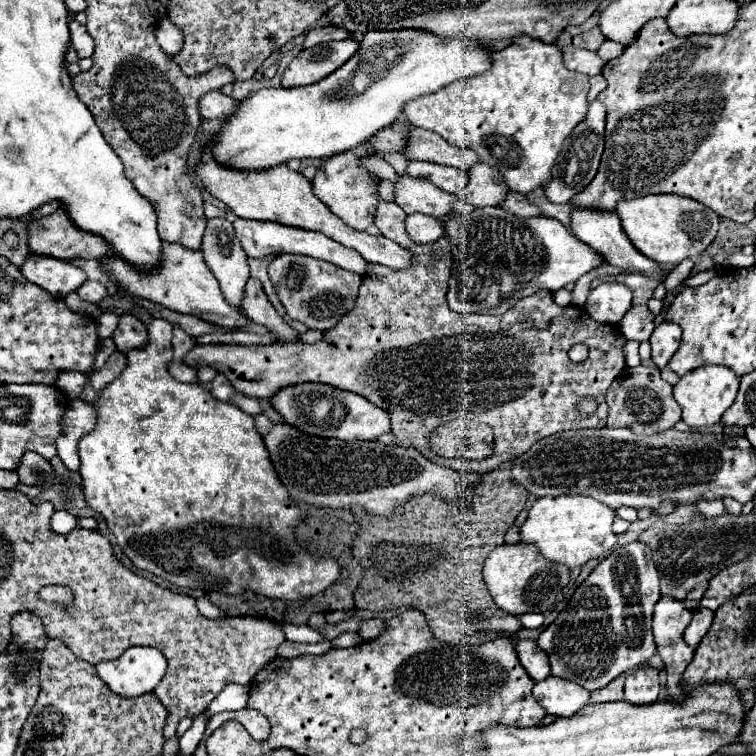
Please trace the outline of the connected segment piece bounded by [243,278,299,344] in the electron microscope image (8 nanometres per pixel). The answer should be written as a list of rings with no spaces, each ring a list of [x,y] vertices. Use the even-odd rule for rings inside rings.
[[[249,278],[249,282],[247,282],[247,304],[243,304],[243,312],[255,324],[261,324],[263,328],[267,328],[267,332],[275,334],[277,336],[275,342],[281,342],[281,344],[297,344],[299,342],[299,332],[293,330],[277,314],[277,310],[267,300],[267,296],[261,288],[261,282],[255,278]]]

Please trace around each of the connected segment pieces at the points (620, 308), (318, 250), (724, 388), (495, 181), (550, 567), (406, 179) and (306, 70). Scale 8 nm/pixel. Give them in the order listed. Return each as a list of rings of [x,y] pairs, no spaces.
[[[621,282],[597,284],[585,302],[585,312],[601,324],[619,324],[631,308],[633,294]]]
[[[237,218],[233,222],[235,226],[235,234],[245,250],[245,254],[249,258],[263,258],[263,256],[269,256],[269,254],[283,254],[283,252],[291,252],[291,254],[303,254],[303,256],[313,256],[313,258],[319,258],[319,260],[327,260],[339,268],[345,268],[345,270],[351,270],[359,276],[363,276],[369,268],[369,262],[355,250],[335,242],[335,240],[329,240],[325,234],[319,234],[319,232],[309,232],[309,230],[299,230],[299,228],[293,228],[293,226],[281,226],[277,222],[255,222],[255,220],[243,220],[243,218]]]
[[[711,364],[681,376],[681,380],[673,386],[673,396],[683,408],[683,422],[691,428],[701,428],[717,424],[721,420],[723,412],[733,404],[737,390],[739,390],[739,378],[729,368]]]
[[[473,164],[467,170],[467,184],[457,194],[459,200],[465,200],[473,204],[475,208],[481,206],[499,206],[503,202],[503,196],[507,192],[507,186],[503,180],[499,180],[499,172],[487,164]]]
[[[515,544],[499,546],[489,554],[483,568],[483,578],[497,606],[507,614],[521,616],[529,612],[547,612],[561,588],[569,582],[569,570],[539,556],[537,548]]]
[[[399,176],[395,182],[395,198],[393,202],[403,208],[405,214],[427,214],[433,218],[443,218],[451,212],[453,202],[457,198],[439,190],[437,186],[429,184],[423,178],[413,176]]]
[[[353,38],[305,48],[285,68],[281,76],[281,86],[295,88],[315,84],[327,74],[335,72],[341,64],[345,64],[355,54],[357,48],[359,44]]]

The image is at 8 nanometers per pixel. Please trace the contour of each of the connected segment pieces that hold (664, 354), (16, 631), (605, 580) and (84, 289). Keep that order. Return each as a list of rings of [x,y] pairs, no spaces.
[[[661,322],[649,338],[653,350],[653,362],[659,368],[665,368],[667,360],[675,354],[681,344],[681,330],[673,322]]]
[[[21,612],[19,616],[13,616],[11,632],[13,632],[13,644],[9,648],[11,654],[15,654],[17,650],[43,650],[47,642],[47,634],[43,630],[41,620],[31,612]]]
[[[631,542],[615,548],[575,590],[555,622],[541,632],[537,646],[549,656],[551,674],[573,680],[593,692],[625,670],[647,664],[657,652],[651,616],[659,598],[659,574],[647,544]]]
[[[85,280],[83,286],[77,288],[77,294],[87,300],[87,302],[99,302],[107,296],[107,288],[101,284],[101,282],[93,282],[93,280]]]

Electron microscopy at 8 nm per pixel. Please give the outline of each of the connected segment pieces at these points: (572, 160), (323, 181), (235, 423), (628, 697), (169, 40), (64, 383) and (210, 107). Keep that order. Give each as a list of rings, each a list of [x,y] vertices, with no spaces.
[[[595,100],[589,104],[589,112],[587,112],[585,120],[571,132],[571,136],[569,136],[567,144],[563,146],[563,152],[555,164],[553,180],[545,188],[545,194],[551,202],[555,202],[555,204],[569,202],[571,196],[585,190],[589,186],[589,182],[595,178],[601,154],[603,154],[603,144],[605,144],[603,130],[605,130],[605,106]]]
[[[351,152],[337,154],[333,158],[327,158],[319,166],[317,176],[313,178],[313,192],[347,226],[351,226],[355,230],[367,230],[375,218],[375,186],[369,184],[371,176],[373,174],[369,174],[365,168],[361,168],[359,158],[353,156]]]
[[[154,318],[151,324],[147,326],[149,332],[149,344],[145,350],[137,350],[127,354],[127,366],[115,378],[109,386],[105,386],[99,392],[97,400],[97,424],[89,436],[83,436],[77,444],[79,452],[79,474],[83,478],[83,492],[85,500],[89,506],[103,514],[107,528],[115,534],[117,544],[123,548],[123,552],[131,558],[135,566],[141,570],[149,570],[155,576],[161,576],[163,580],[169,580],[177,586],[183,588],[199,588],[199,590],[219,590],[227,594],[239,594],[245,588],[251,588],[257,594],[269,596],[269,598],[283,598],[283,600],[297,600],[303,596],[317,594],[325,590],[329,584],[333,584],[339,578],[339,566],[331,558],[313,558],[309,552],[305,552],[303,546],[295,540],[293,528],[301,520],[301,512],[295,504],[287,500],[287,490],[283,484],[279,484],[279,478],[275,476],[275,470],[269,460],[269,452],[265,450],[265,444],[255,430],[253,416],[243,412],[239,406],[231,402],[221,402],[211,396],[211,392],[205,392],[201,384],[183,384],[177,382],[169,372],[167,372],[167,362],[173,358],[173,346],[171,346],[172,324],[161,318]]]
[[[643,666],[633,670],[625,678],[625,702],[629,704],[653,704],[659,698],[659,672],[651,666]]]
[[[163,18],[155,30],[157,42],[162,50],[168,55],[175,55],[180,52],[183,46],[183,35],[168,18]]]
[[[75,370],[61,372],[59,380],[57,380],[57,388],[69,398],[79,398],[85,384],[87,384],[87,374],[75,372]]]
[[[209,92],[199,100],[199,112],[203,118],[219,118],[219,120],[229,120],[237,110],[239,110],[239,100],[225,96],[223,92]]]

